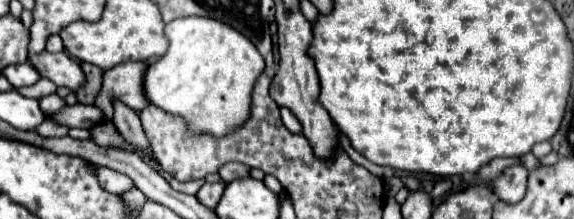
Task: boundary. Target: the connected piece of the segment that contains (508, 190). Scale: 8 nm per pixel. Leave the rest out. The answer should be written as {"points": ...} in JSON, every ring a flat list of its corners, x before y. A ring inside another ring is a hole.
{"points":[[511,166,495,180,495,194,505,202,519,202,527,190,529,170,525,166]]}

